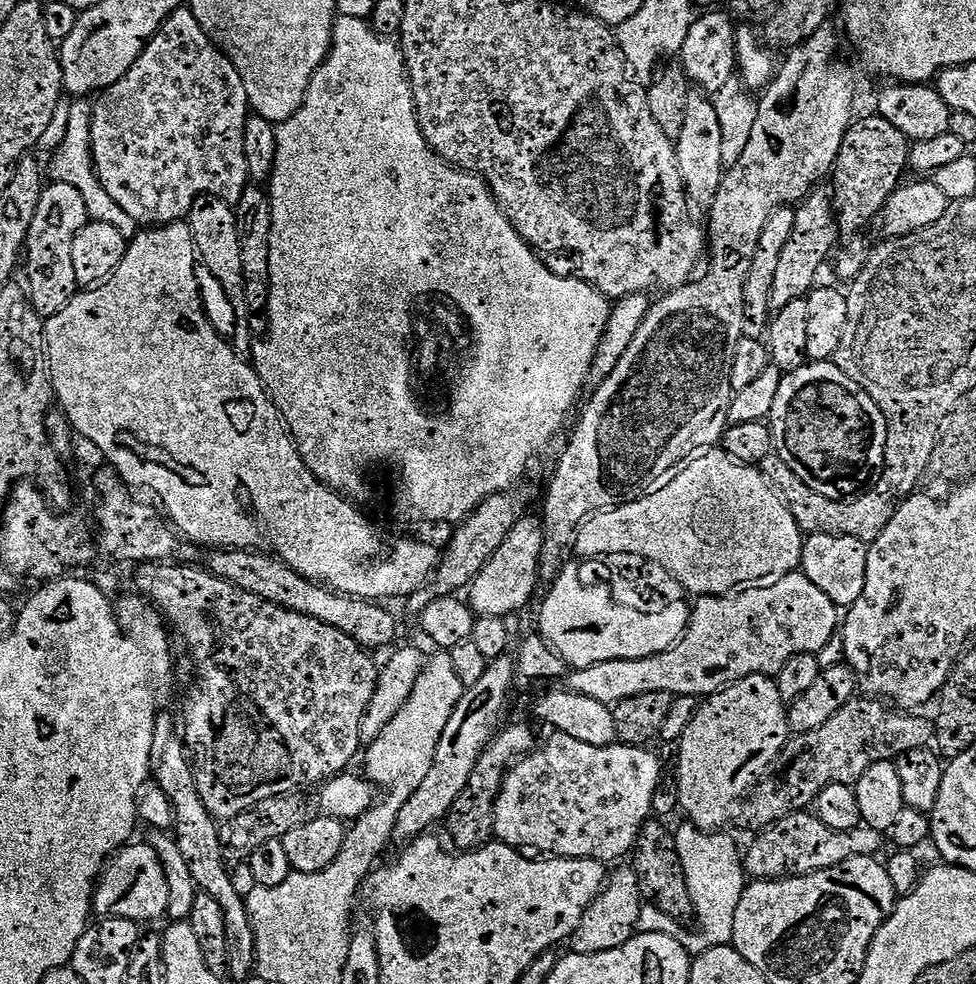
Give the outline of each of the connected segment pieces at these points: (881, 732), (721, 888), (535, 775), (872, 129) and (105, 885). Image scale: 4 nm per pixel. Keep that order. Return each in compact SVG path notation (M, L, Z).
M868 694L853 696L825 724L789 739L780 753L780 777L772 788L772 801L749 799L743 805L745 822L755 830L769 828L790 813L803 812L815 805L827 784L855 785L880 760L895 761L915 747L931 745L936 725L918 713Z
M684 822L684 825L679 829L675 829L674 835L676 837L676 849L678 850L678 858L682 862L682 870L686 874L686 886L690 890L692 898L692 912L696 920L700 923L700 932L704 935L704 944L708 946L728 946L733 943L732 935L734 934L734 914L738 911L738 902L742 902L742 894L746 887L746 873L744 871L744 861L742 859L742 852L736 849L736 840L732 836L727 836L724 830L705 830L695 822Z
M553 731L551 735L545 744L543 741L508 769L496 803L495 839L524 850L541 848L544 854L605 862L627 852L629 855L640 837L640 827L653 815L652 803L656 800L656 787L660 784L659 758L651 752L651 747L639 744L591 744L566 732Z
M873 114L861 120L860 117L853 119L852 125L846 130L846 138L842 138L842 150L838 150L836 167L830 173L836 223L844 236L855 237L875 216L877 219L883 213L892 191L900 187L905 179L909 147L908 136L884 116Z
M129 843L120 849L104 865L104 871L96 886L96 895L94 897L94 908L101 917L116 917L124 920L135 920L145 922L144 920L156 920L161 915L167 913L168 903L170 902L170 886L166 878L166 870L160 861L160 855L156 852L151 843L136 844Z

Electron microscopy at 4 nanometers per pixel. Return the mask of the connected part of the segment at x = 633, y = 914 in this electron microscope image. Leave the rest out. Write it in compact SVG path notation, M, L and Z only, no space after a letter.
M635 867L620 868L613 876L611 873L603 890L594 898L586 914L582 914L582 922L578 922L576 933L570 937L571 951L601 952L614 950L623 944L631 945L632 937L637 935L641 927L639 924L640 911L644 908L643 895L645 896L645 893L642 891L640 875Z

